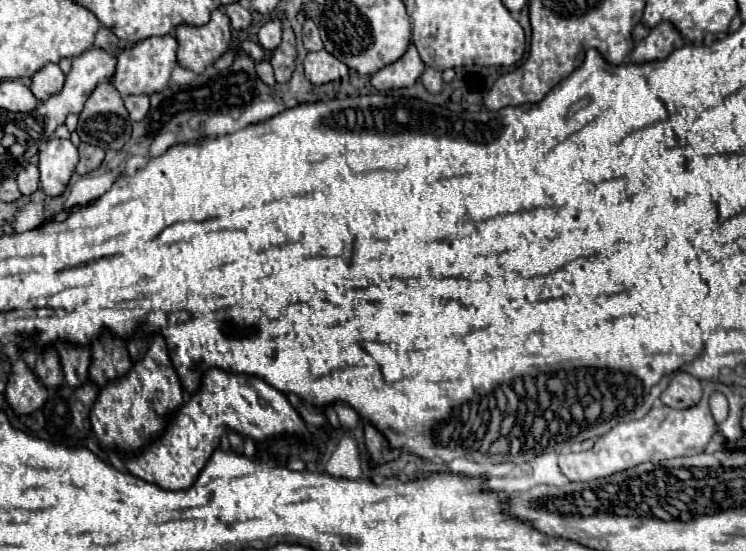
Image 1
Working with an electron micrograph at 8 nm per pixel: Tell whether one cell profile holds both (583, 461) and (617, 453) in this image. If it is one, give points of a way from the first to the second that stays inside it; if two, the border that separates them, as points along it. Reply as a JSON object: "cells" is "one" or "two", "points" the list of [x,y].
{"cells":"one","points":[[602,470]]}

